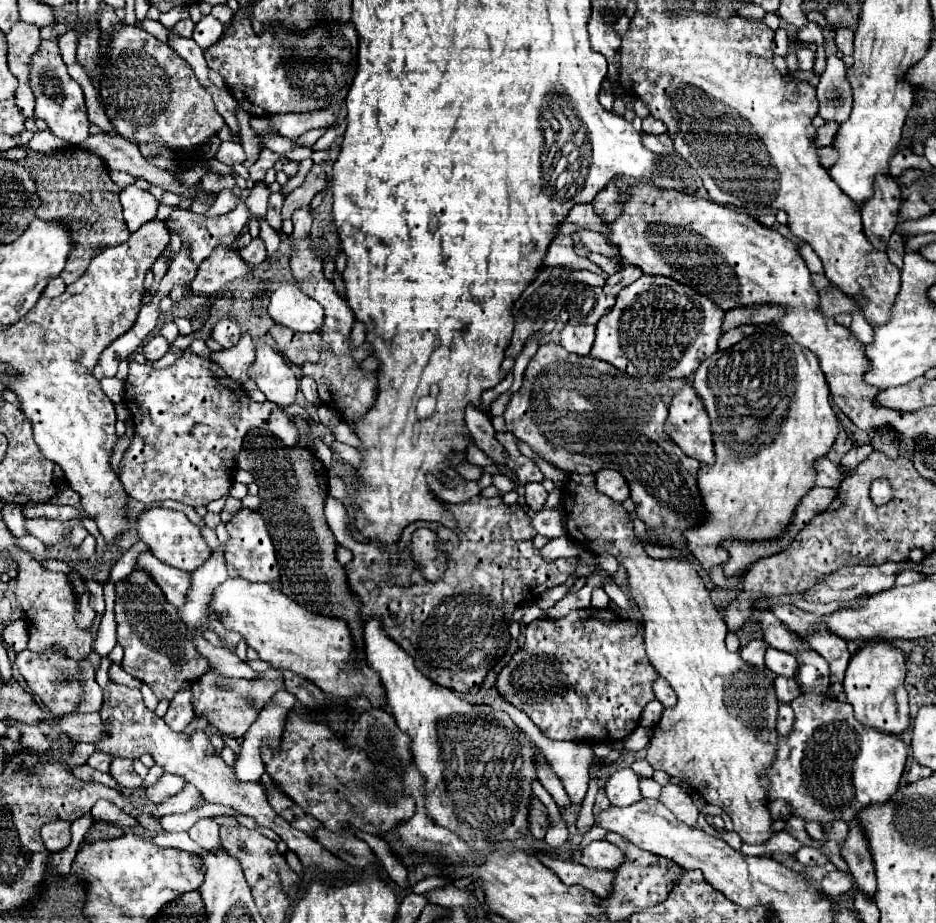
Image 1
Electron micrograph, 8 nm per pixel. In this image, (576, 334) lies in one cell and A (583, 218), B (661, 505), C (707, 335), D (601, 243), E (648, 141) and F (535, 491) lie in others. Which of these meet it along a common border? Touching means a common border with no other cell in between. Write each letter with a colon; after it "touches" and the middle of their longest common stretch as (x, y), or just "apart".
A: apart
B: touches (572, 352)
C: touches (593, 339)
D: apart
E: apart
F: apart

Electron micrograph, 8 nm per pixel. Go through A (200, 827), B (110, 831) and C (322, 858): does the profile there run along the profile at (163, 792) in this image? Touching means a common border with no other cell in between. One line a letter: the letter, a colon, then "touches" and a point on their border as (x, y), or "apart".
A: apart
B: apart
C: touches (176, 774)

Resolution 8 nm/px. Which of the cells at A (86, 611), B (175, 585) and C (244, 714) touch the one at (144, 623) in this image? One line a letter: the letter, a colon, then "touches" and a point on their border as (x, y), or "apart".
A: apart
B: touches (159, 586)
C: touches (201, 677)

